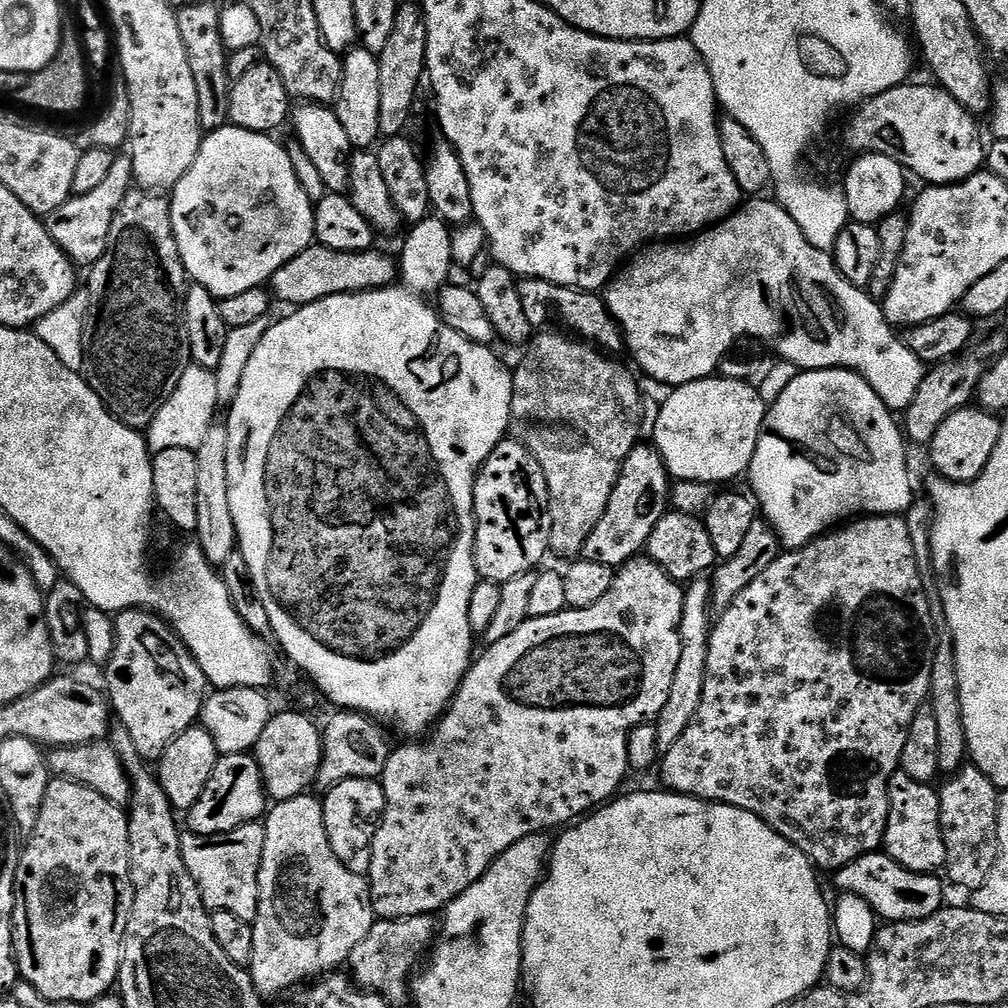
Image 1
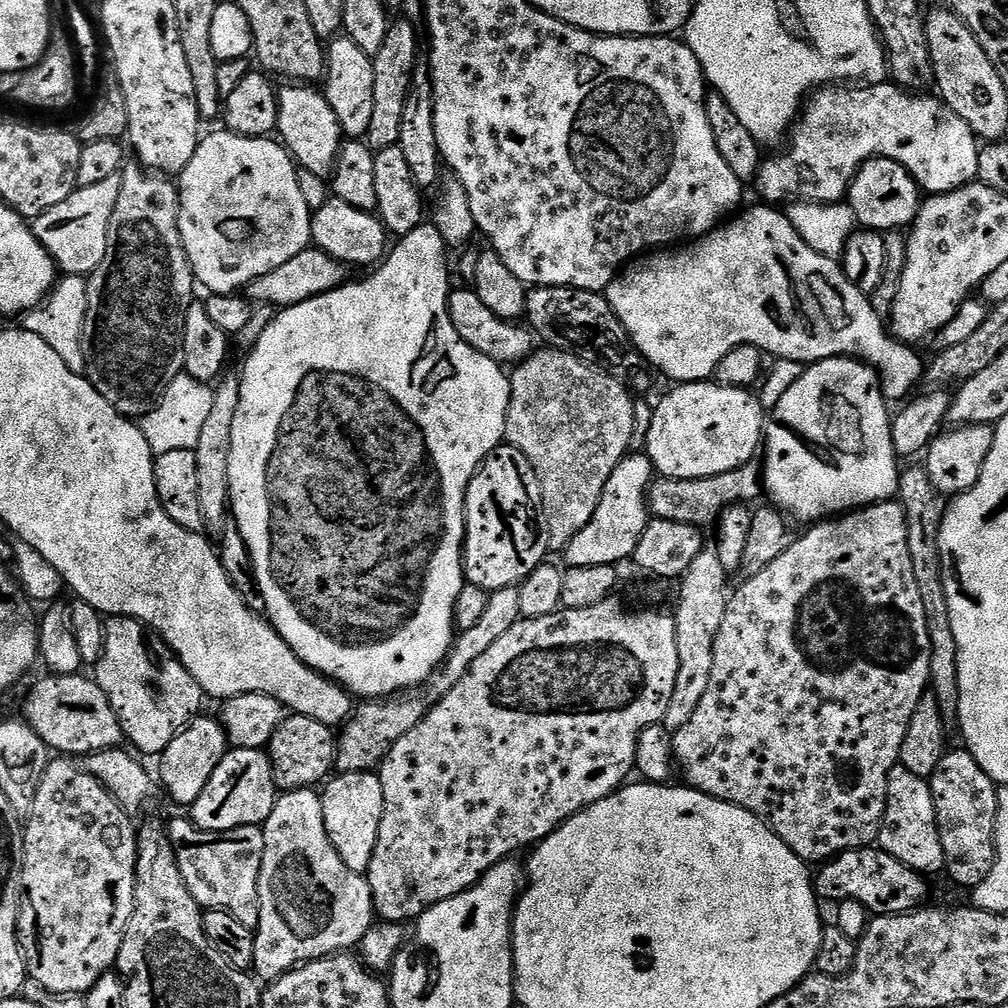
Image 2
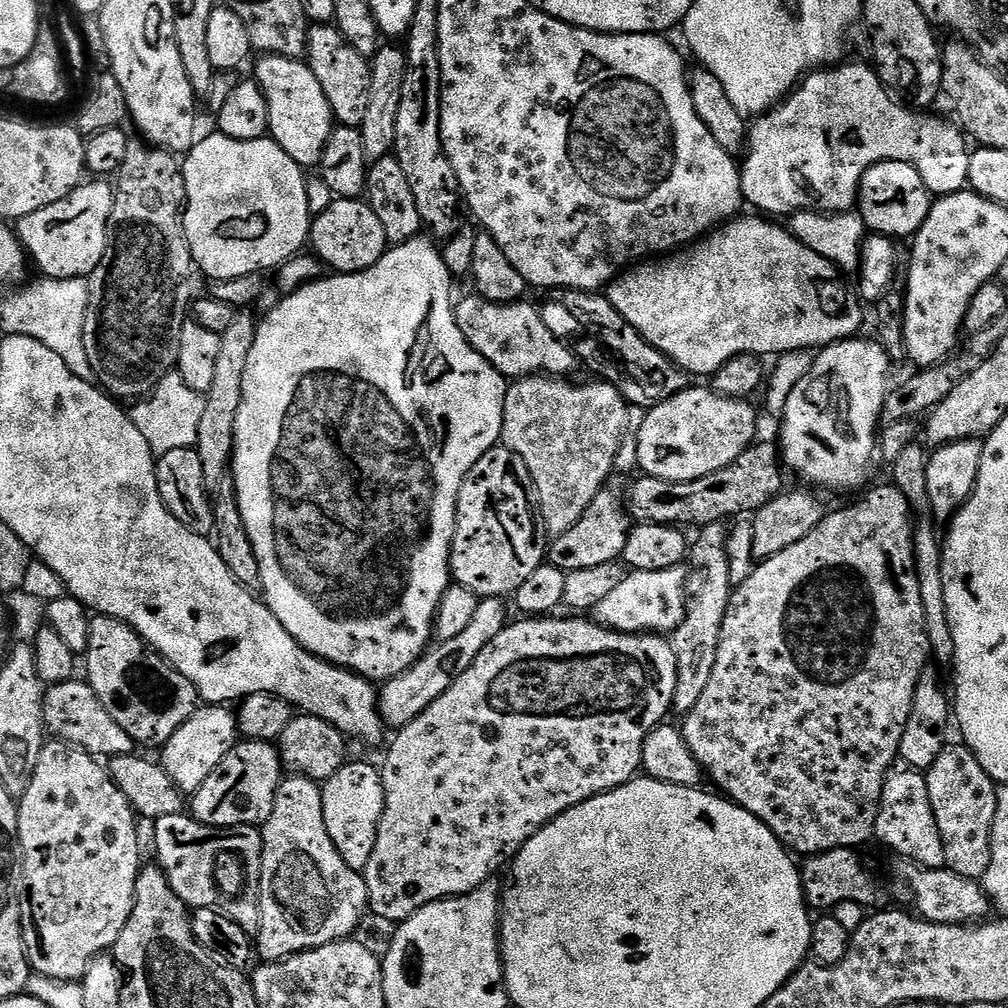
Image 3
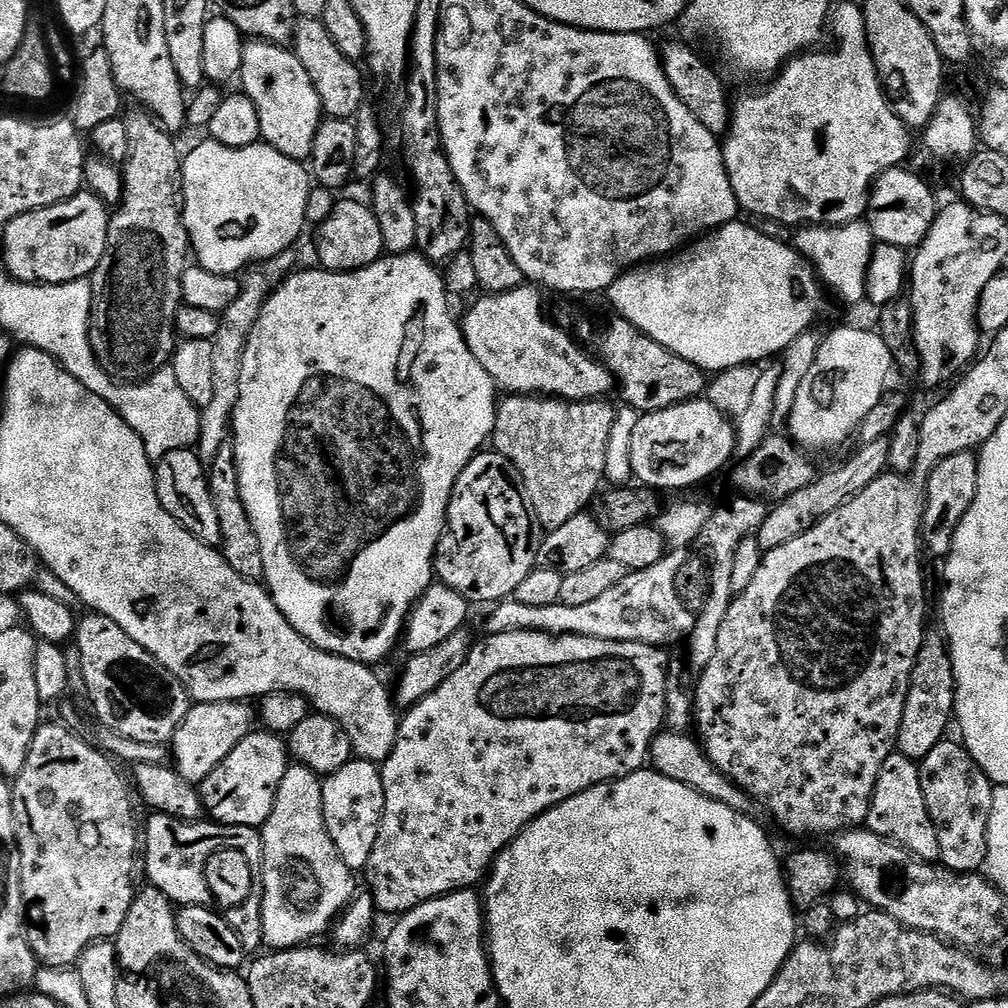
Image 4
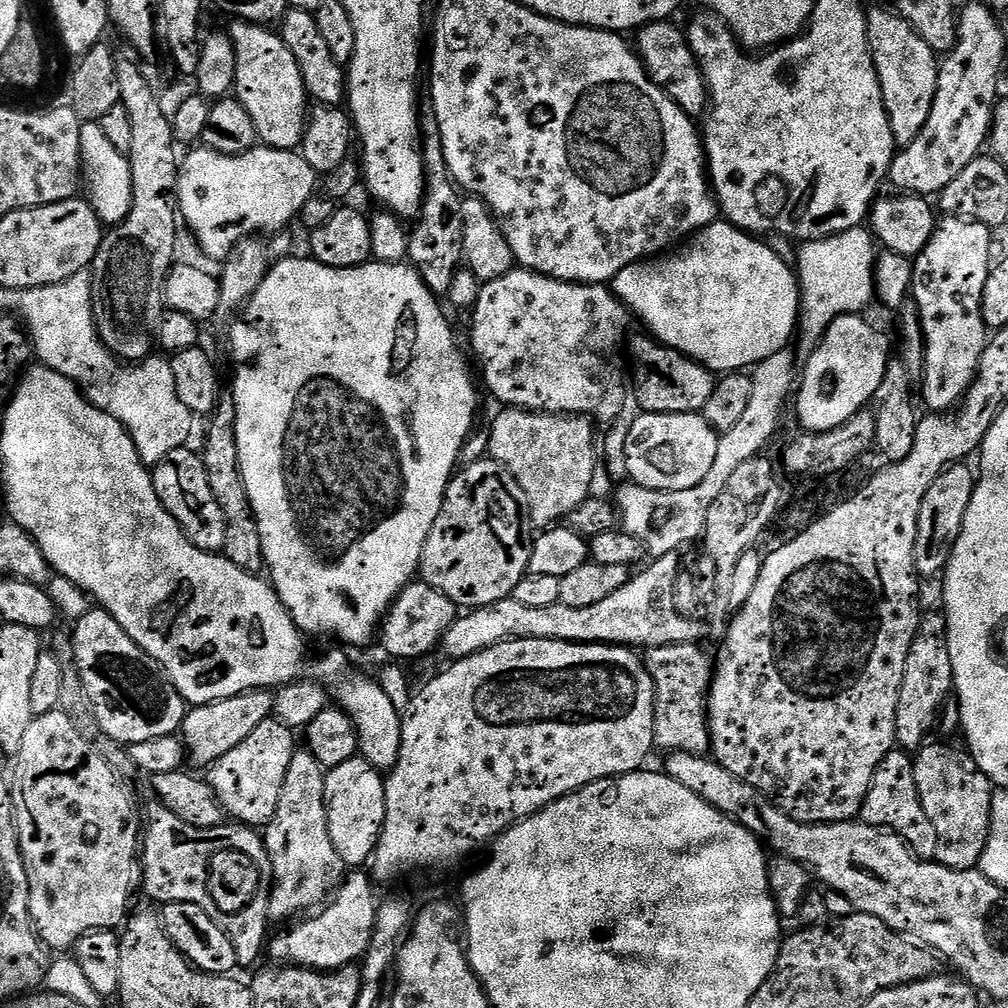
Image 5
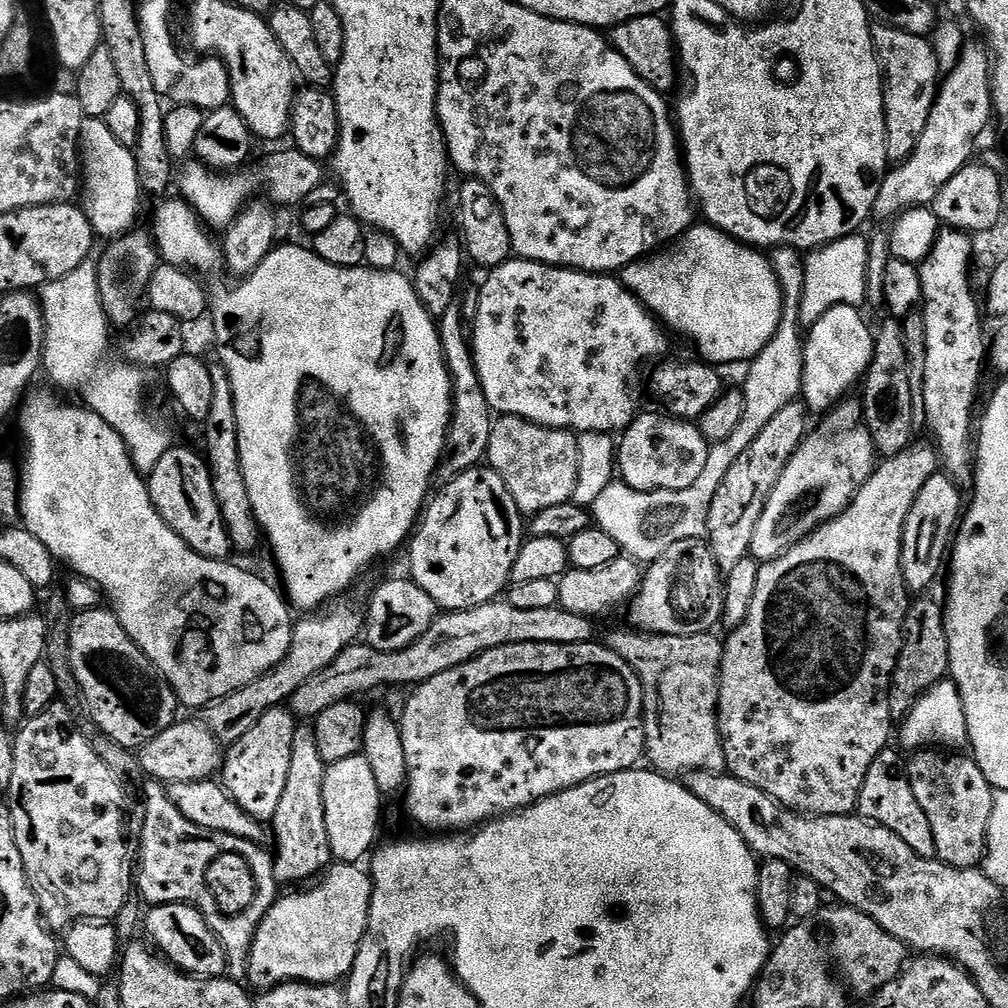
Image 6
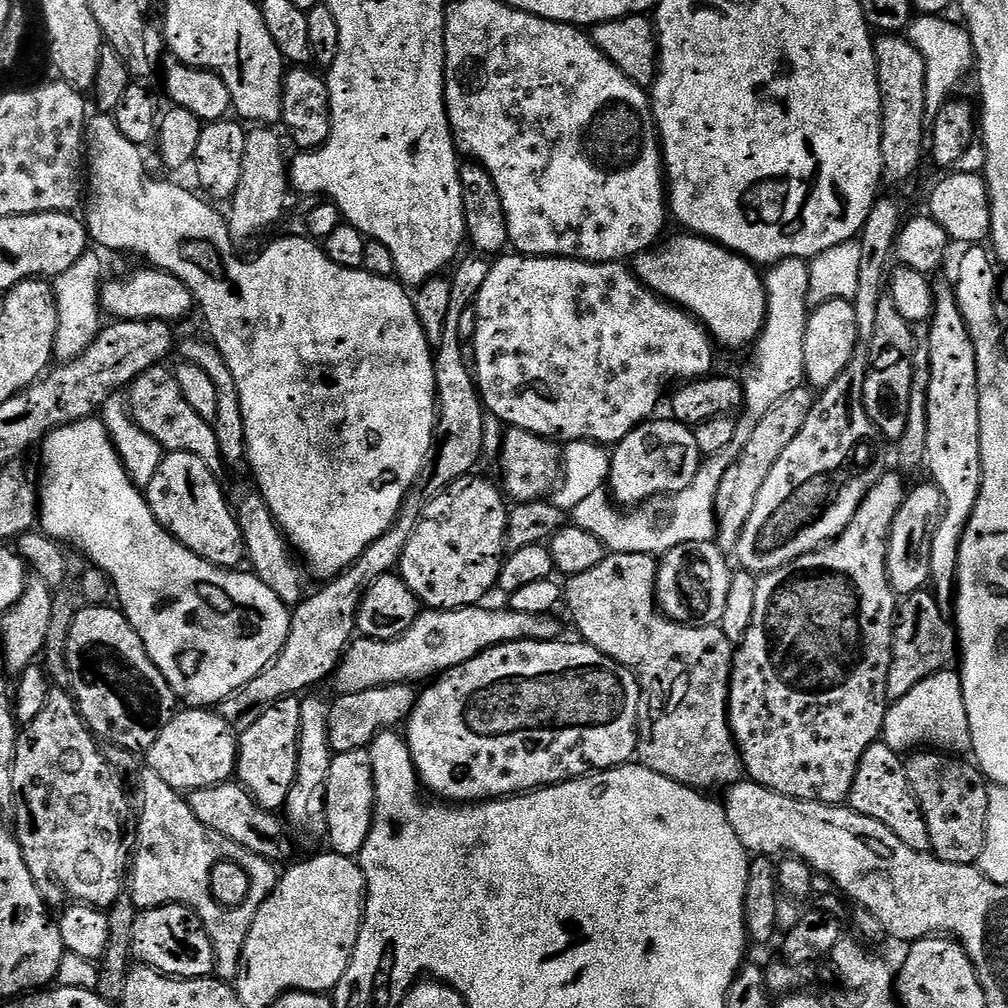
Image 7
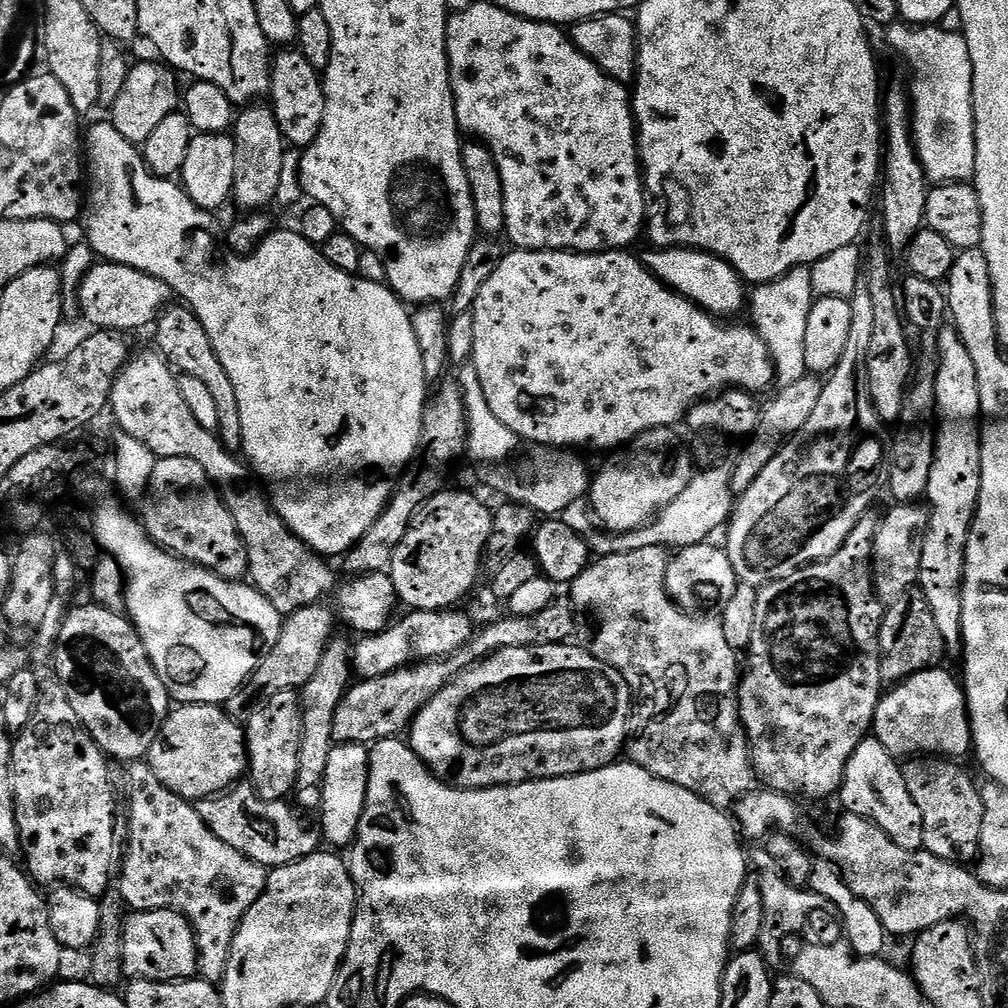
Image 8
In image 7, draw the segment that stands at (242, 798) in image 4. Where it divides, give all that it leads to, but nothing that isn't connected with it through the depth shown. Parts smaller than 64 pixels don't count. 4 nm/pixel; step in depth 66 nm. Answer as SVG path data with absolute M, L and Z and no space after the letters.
M287 696L274 702L250 726L250 730L239 733L236 749L236 771L239 783L251 794L267 812L283 809L286 798L290 794L290 786L294 786L294 778L298 770L298 714L300 700Z

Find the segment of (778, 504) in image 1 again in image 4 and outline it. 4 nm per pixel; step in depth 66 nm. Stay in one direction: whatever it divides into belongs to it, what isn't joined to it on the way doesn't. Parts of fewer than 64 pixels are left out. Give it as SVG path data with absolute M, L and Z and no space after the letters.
M836 328L820 341L818 358L806 374L802 386L798 386L798 398L794 398L794 410L786 428L793 440L809 453L824 452L836 448L854 433L878 406L889 387L888 375L893 375L894 365L890 349L882 342L879 331L867 332L864 328Z

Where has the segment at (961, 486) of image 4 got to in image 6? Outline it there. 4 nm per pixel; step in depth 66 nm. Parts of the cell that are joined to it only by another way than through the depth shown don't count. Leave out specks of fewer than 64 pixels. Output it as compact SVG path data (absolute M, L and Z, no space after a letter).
M937 474L922 486L918 498L914 498L914 506L910 510L907 524L904 527L904 546L900 555L900 565L904 574L904 585L909 593L924 594L928 587L936 580L936 575L940 572L940 567L945 567L946 555L949 553L950 545L958 531L958 525L962 519L962 504L960 508L959 485L947 474Z

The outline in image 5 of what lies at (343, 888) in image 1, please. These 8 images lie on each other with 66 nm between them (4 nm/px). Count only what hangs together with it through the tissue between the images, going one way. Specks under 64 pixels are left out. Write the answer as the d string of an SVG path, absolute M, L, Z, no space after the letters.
M296 751L292 755L290 770L286 770L286 782L282 782L278 810L274 810L274 818L263 833L264 849L268 852L272 867L272 897L268 903L268 914L273 921L291 921L301 914L319 909L344 883L346 865L342 858L338 858L334 842L330 842L324 805L325 775L326 769L312 752Z

